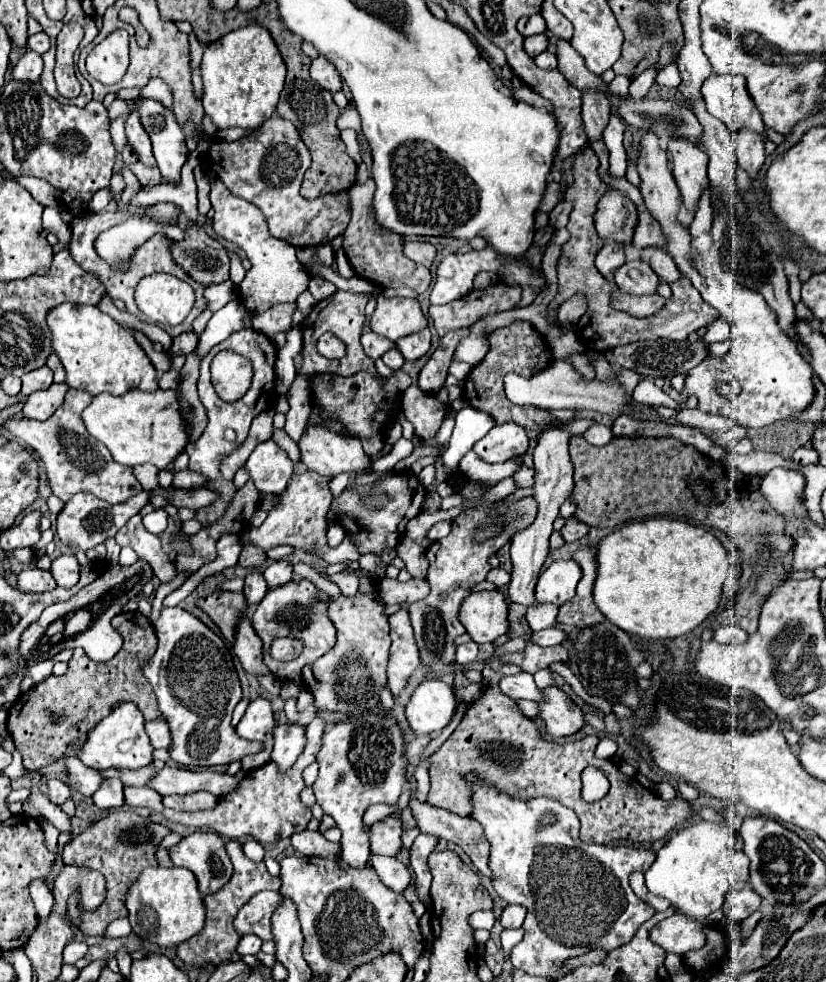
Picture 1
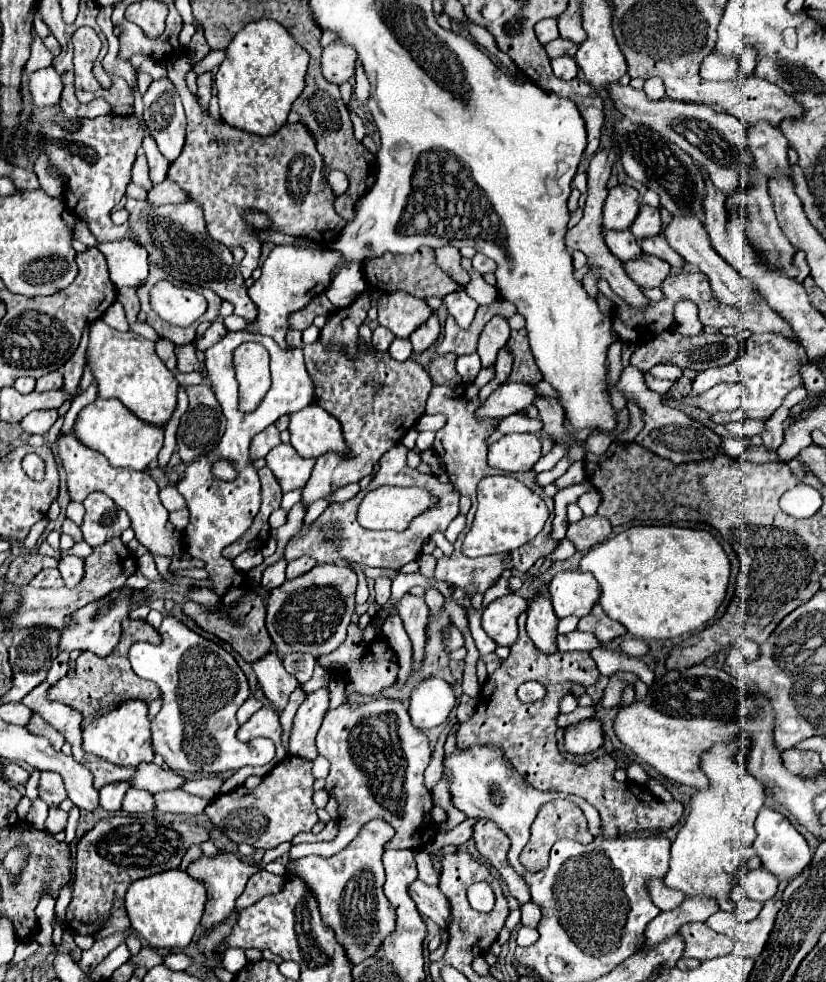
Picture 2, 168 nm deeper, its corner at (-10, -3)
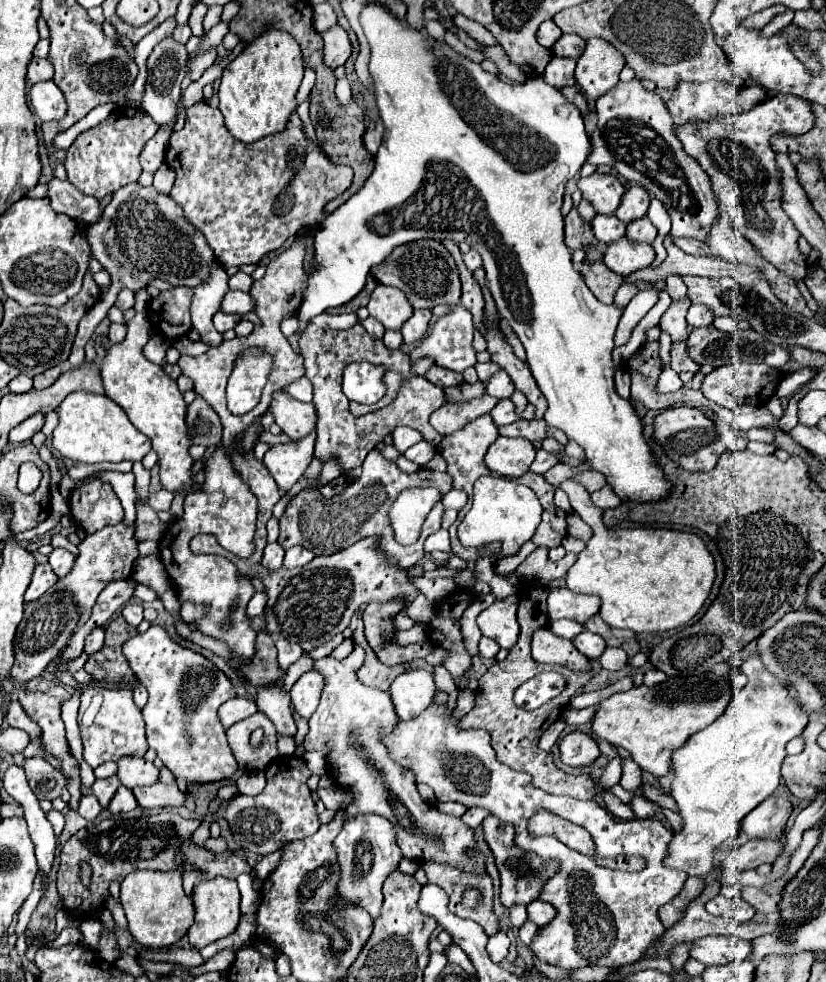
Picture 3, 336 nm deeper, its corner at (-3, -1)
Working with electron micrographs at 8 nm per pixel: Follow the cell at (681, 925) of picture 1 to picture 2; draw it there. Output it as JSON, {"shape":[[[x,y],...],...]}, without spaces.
{"shape":[[[684,924],[680,928],[680,934],[686,940],[684,956],[698,958],[698,960],[710,960],[718,956],[726,956],[734,950],[734,940],[710,930],[706,924]]]}

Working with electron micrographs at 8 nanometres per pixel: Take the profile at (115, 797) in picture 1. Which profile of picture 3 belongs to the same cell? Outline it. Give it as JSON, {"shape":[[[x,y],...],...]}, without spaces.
{"shape":[[[111,776],[111,778],[105,778],[105,780],[95,780],[93,784],[93,794],[97,796],[101,808],[107,808],[111,798],[115,796],[117,788],[121,786],[121,782],[117,780],[117,776]]]}

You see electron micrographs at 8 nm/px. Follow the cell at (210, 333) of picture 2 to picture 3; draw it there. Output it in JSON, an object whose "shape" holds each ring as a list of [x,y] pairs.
{"shape":[[[217,312],[213,316],[213,326],[217,332],[225,332],[225,330],[231,330],[235,328],[235,324],[239,322],[239,314],[223,314],[223,312]]]}

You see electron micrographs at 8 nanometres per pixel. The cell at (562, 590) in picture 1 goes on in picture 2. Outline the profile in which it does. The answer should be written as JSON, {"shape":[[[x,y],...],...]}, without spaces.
{"shape":[[[558,572],[550,582],[550,598],[558,618],[586,616],[600,600],[600,584],[592,574]]]}

